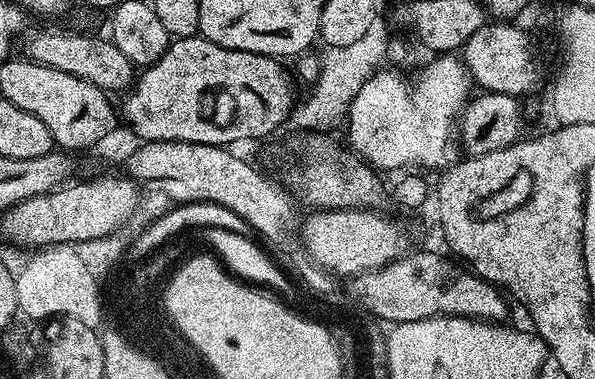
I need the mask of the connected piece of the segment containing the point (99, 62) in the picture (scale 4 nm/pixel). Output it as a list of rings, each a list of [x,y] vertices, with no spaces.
[[[36,30],[30,34],[23,39],[27,61],[58,68],[58,72],[70,72],[70,76],[78,76],[78,80],[86,80],[105,92],[127,92],[138,77],[136,65],[126,60],[107,37],[95,38],[92,34],[74,34],[66,30]]]

